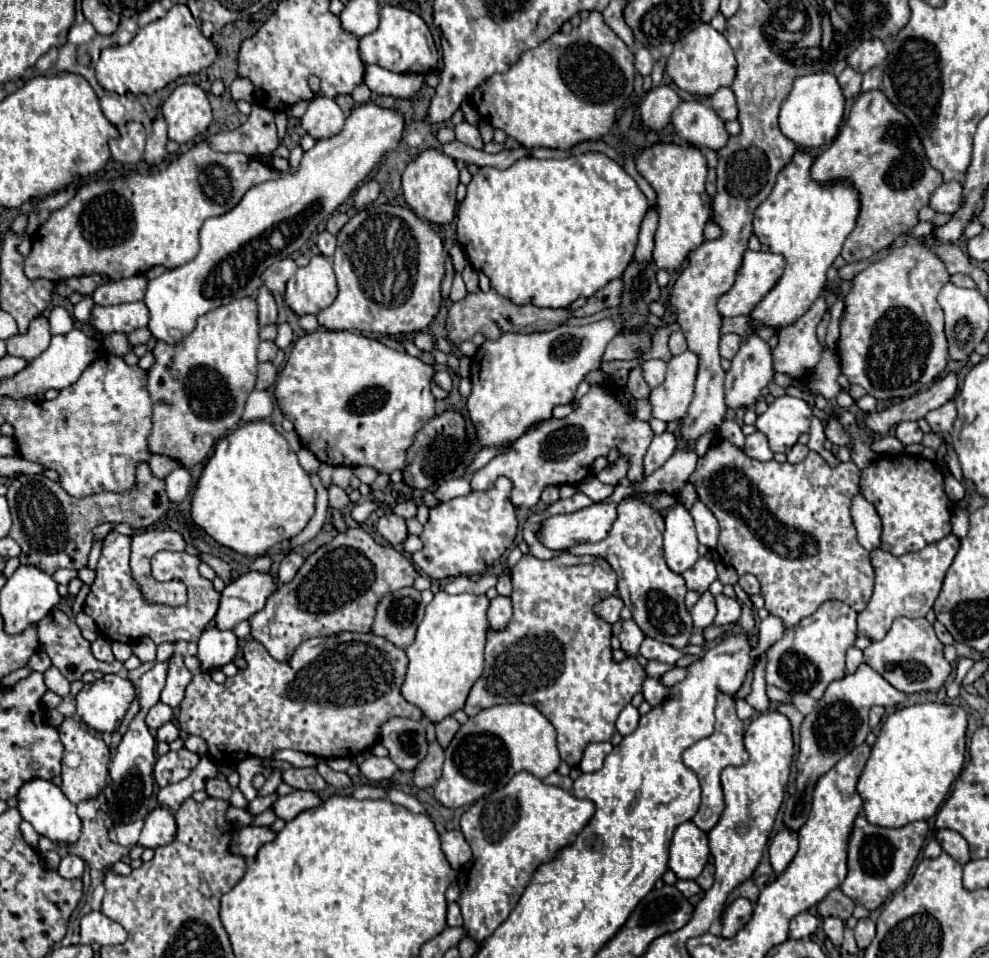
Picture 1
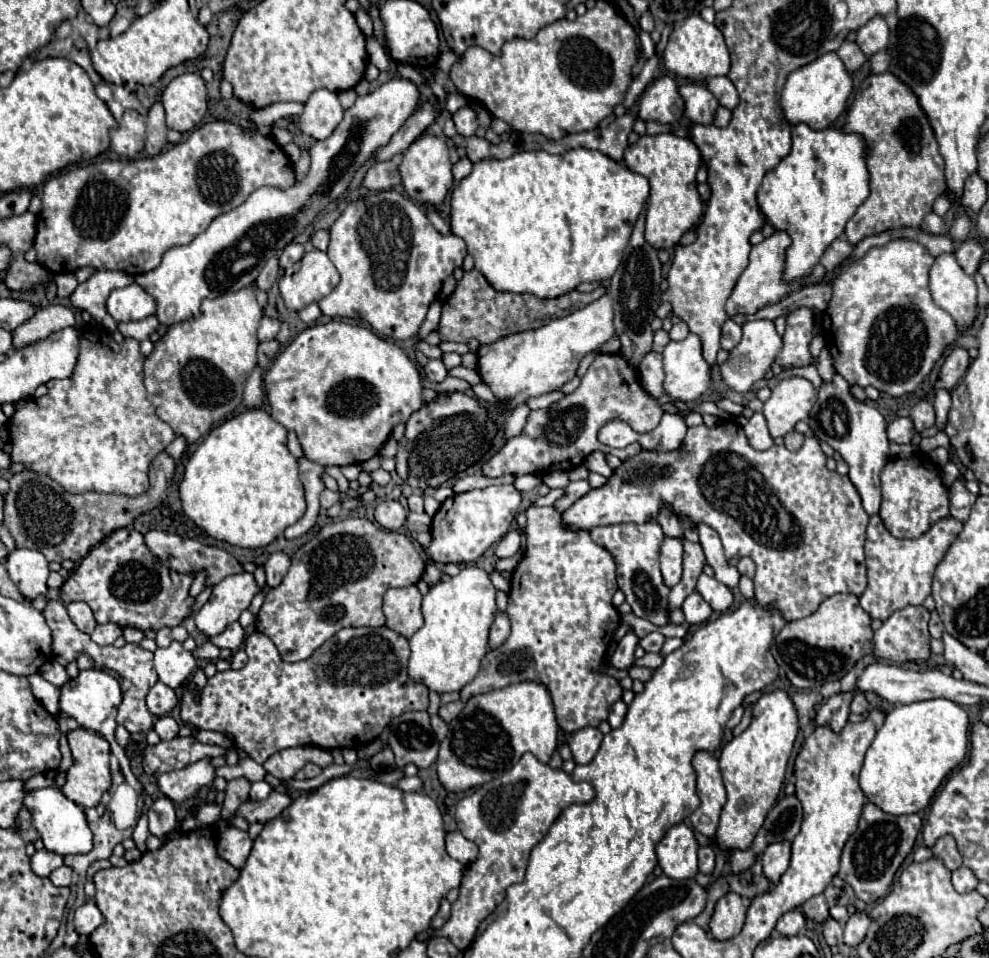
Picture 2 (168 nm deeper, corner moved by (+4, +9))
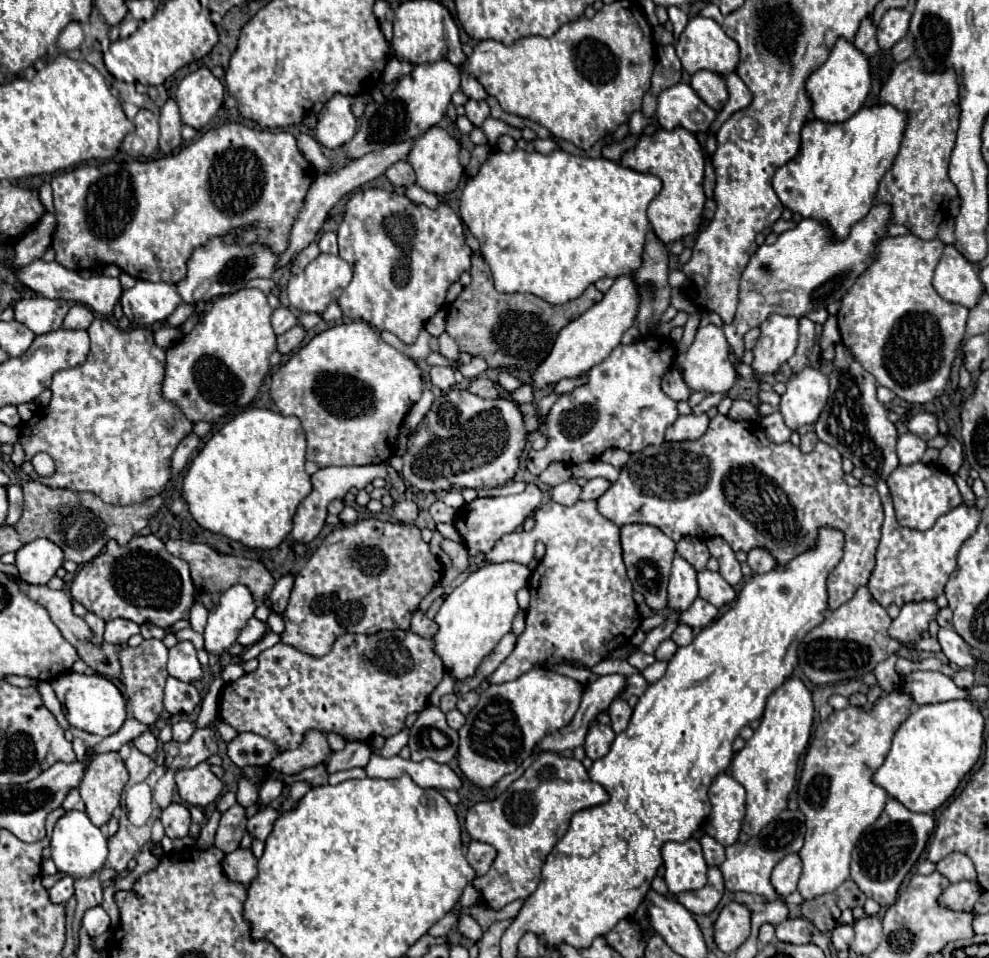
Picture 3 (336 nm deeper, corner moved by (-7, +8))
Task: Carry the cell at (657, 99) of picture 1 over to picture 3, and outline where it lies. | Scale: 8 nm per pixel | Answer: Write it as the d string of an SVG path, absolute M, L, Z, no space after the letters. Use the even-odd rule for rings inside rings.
M680 82L658 96L656 118L664 130L674 130L682 126L690 132L698 132L714 122L716 112L700 100L690 84ZM698 114L700 118L704 116L704 122L696 120Z

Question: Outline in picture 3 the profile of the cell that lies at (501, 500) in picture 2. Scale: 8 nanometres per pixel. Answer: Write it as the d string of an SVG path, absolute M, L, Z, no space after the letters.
M528 484L522 494L498 496L498 498L476 498L470 502L470 506L464 506L462 510L458 510L456 520L454 520L454 528L462 536L468 556L470 558L486 556L504 534L518 530L524 524L524 520L528 516L532 516L532 512L540 506L540 502L542 502L540 488L536 484Z

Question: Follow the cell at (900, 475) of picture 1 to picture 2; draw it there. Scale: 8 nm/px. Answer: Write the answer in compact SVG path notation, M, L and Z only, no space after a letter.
M921 455L911 459L895 459L885 465L881 471L881 519L889 533L899 539L915 539L921 537L935 521L949 515L949 491L941 481L941 475L931 461Z

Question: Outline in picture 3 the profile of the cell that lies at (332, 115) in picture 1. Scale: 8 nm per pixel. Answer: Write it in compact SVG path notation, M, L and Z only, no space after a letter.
M334 94L318 114L316 140L326 148L338 148L352 138L358 120L352 112L352 96Z

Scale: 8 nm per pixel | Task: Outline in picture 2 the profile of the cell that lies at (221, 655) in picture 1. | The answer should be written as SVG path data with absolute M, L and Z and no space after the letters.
M235 621L235 623L231 623L223 633L219 633L217 637L211 637L211 641L217 645L217 647L221 647L221 649L239 649L241 645L243 645L243 641L245 641L245 629L241 627L241 623L239 621Z

